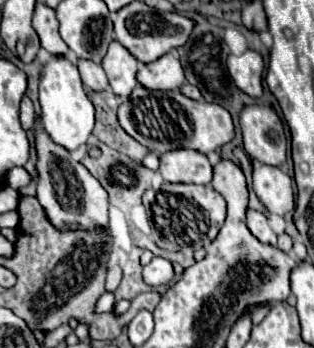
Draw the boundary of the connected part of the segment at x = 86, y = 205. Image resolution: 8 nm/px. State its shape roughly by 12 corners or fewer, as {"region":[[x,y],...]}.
{"region":[[37,131],[37,201],[59,231],[107,229],[109,197]]}

